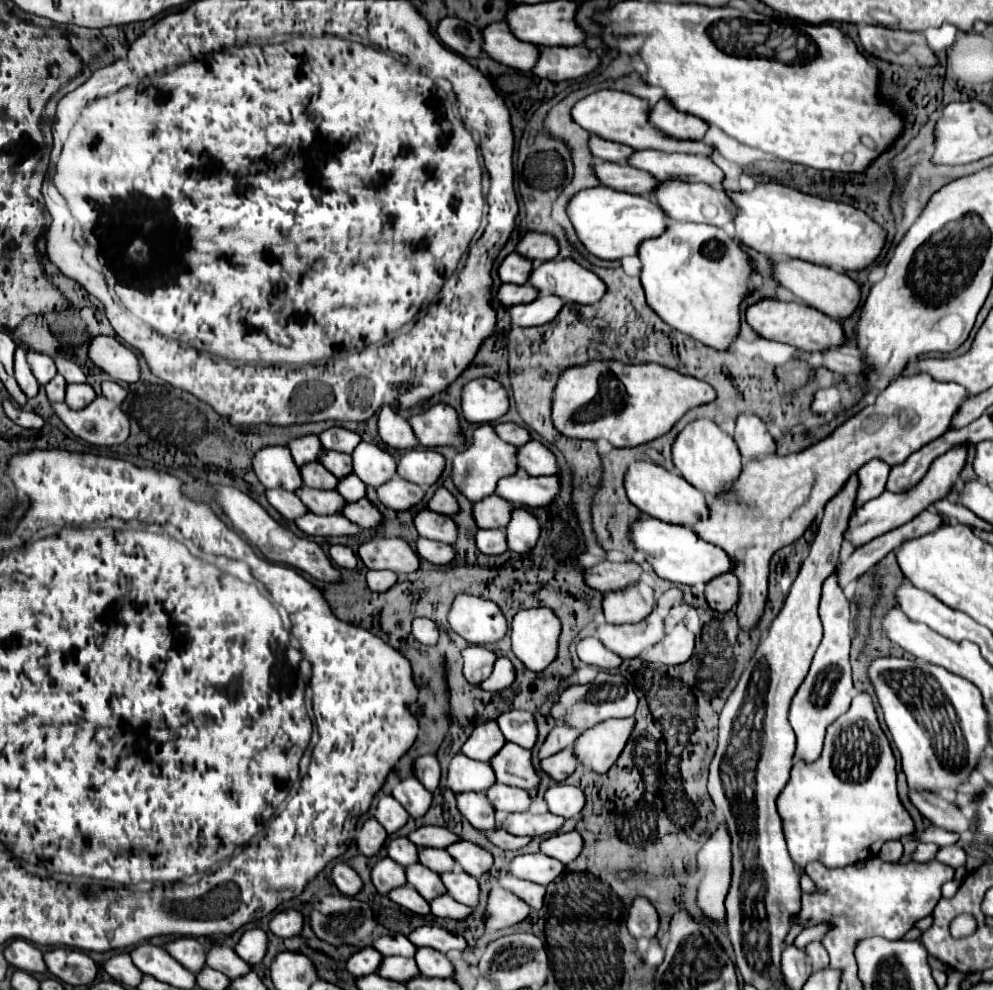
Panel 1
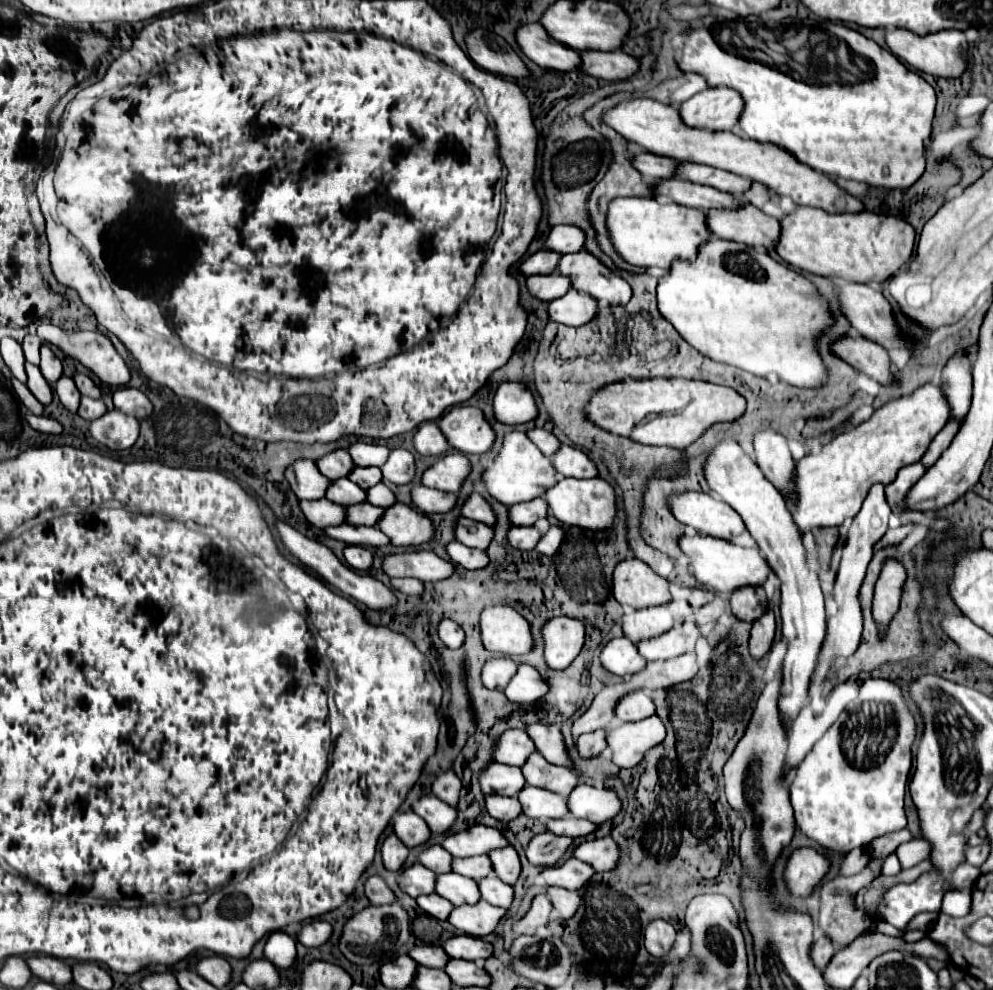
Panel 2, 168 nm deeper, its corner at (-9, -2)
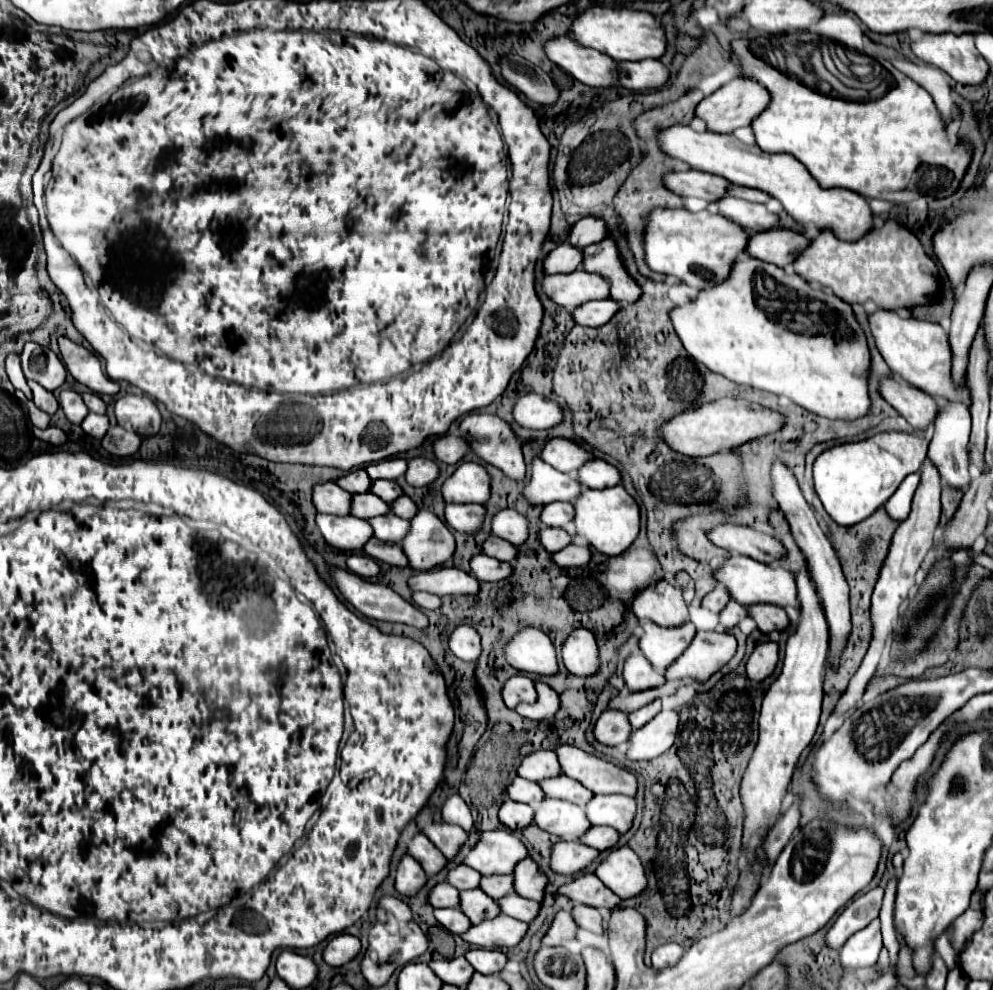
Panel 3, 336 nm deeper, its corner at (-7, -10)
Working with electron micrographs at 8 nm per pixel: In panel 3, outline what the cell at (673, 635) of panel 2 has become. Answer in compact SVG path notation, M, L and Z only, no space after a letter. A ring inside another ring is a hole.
M697 632L683 656L665 672L667 680L693 680L705 684L735 654L737 640L725 632Z

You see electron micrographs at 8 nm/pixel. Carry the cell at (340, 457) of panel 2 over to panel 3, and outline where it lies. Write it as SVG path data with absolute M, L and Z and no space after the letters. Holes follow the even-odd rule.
M357 468L357 470L349 472L347 476L339 478L337 484L351 494L365 494L365 492L369 492L369 486L373 484L373 480L367 476L365 468Z

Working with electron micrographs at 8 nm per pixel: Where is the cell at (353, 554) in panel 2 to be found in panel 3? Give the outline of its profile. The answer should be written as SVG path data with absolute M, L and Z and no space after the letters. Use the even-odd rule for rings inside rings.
M351 554L347 560L347 566L351 572L355 572L361 578L371 578L379 574L379 564L367 554Z

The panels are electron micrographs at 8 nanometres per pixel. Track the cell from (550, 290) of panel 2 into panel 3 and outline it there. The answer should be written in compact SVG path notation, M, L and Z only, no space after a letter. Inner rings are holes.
M575 270L571 274L551 274L543 280L545 294L559 306L573 310L589 300L609 298L609 282L597 274Z

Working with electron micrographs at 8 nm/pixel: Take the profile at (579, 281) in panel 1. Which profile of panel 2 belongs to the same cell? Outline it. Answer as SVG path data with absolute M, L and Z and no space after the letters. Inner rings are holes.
M587 250L561 256L555 272L569 276L575 290L591 294L597 302L623 306L631 298L631 286L621 276L605 268Z

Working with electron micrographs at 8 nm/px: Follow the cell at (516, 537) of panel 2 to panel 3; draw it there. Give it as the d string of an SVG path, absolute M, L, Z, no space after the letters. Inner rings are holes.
M545 526L545 528L541 528L541 542L549 552L555 552L555 550L563 550L565 546L573 544L573 536L563 528Z

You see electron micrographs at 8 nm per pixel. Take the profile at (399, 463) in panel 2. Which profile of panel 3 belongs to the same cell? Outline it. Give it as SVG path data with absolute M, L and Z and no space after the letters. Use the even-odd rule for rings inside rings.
M415 458L409 462L409 470L407 470L405 478L411 486L427 486L427 484L433 484L439 478L439 474L441 474L441 470L435 460Z

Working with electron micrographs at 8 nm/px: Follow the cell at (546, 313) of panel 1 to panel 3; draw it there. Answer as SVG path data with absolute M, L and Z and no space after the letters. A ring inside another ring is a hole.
M607 298L607 300L591 300L591 302L585 302L583 306L575 308L573 318L581 326L603 326L619 310L621 310L621 304L613 302L611 298Z

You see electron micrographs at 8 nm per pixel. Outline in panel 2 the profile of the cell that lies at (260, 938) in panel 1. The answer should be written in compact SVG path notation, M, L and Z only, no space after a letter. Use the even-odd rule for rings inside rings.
M273 932L265 942L263 956L277 968L289 968L295 960L295 940L285 932Z

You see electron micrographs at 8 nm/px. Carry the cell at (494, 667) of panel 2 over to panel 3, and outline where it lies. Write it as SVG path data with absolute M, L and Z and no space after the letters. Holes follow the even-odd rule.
M525 674L509 678L505 682L505 686L503 686L503 700L505 700L505 704L509 708L515 708L519 702L533 704L537 700L535 682L529 676L525 676Z

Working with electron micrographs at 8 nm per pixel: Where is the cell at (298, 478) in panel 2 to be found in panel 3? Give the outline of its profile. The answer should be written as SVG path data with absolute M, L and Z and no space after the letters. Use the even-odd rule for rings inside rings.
M327 482L313 488L313 502L315 508L323 514L335 514L335 516L349 516L353 494L341 490L335 482Z

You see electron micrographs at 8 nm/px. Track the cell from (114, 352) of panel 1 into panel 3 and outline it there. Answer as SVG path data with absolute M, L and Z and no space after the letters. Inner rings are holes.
M65 336L59 338L59 350L61 350L63 364L67 366L67 370L77 382L81 382L83 386L87 386L89 390L97 394L117 394L119 392L119 384L113 382L103 372L101 362L93 352L71 342Z

